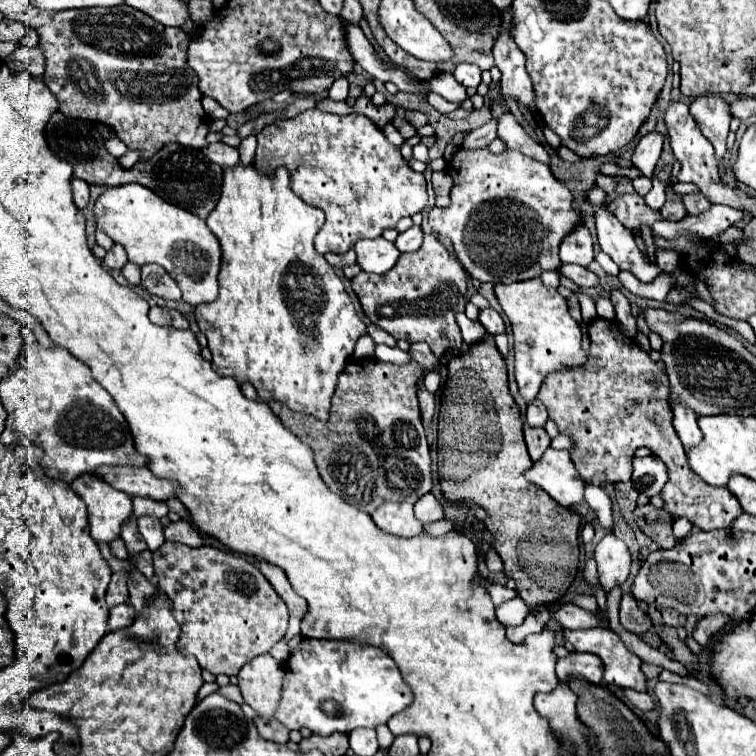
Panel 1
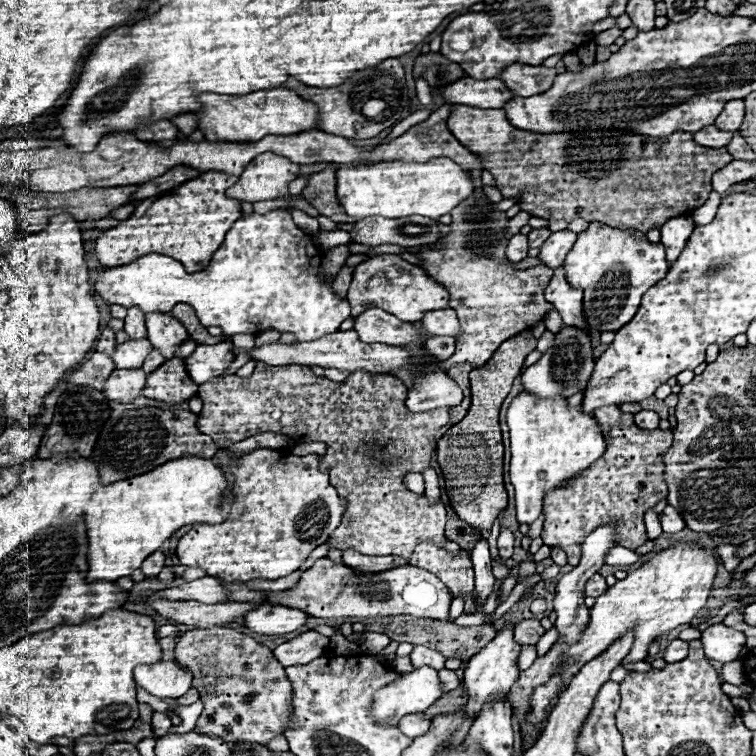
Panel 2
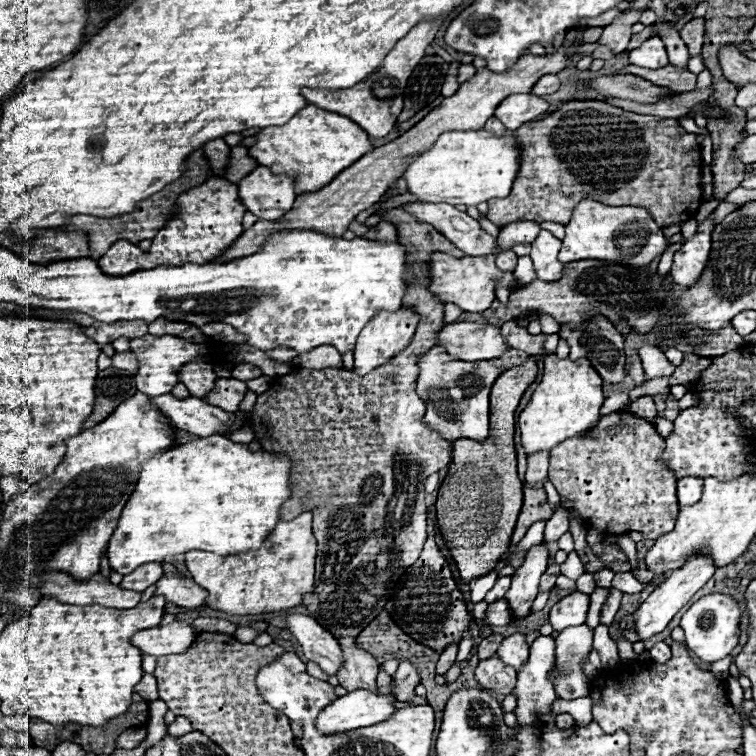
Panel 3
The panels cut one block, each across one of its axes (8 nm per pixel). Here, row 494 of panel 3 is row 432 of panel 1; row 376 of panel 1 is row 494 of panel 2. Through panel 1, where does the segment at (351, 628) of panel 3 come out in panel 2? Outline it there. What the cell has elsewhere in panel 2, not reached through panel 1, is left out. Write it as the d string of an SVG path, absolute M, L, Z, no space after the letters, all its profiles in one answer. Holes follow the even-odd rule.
M256 364L256 370L250 378L230 374L214 378L200 386L198 396L202 398L204 408L198 414L198 428L200 432L212 436L218 448L232 446L234 442L242 442L262 432L286 434L298 444L324 442L328 450L320 456L320 468L326 472L330 468L330 484L348 502L342 524L328 538L330 548L338 548L342 552L356 550L370 556L398 554L410 558L418 542L434 540L438 548L446 548L446 552L450 552L452 556L458 556L462 548L456 542L448 540L444 534L446 510L432 510L424 496L418 496L404 486L406 474L430 468L430 456L436 448L434 434L448 424L450 408L436 408L430 412L414 414L404 406L404 394L406 386L394 376L372 378L364 372L354 372L344 382L332 382L324 376L316 376L309 366L302 364Z

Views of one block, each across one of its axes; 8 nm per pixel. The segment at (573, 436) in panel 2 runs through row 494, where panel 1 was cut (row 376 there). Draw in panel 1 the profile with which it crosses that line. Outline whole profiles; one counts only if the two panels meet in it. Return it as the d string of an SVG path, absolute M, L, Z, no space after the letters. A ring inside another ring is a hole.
M534 278L514 284L496 284L494 294L512 326L516 352L516 382L526 402L536 398L542 380L550 372L574 368L586 362L586 354L582 352L580 326L570 316L568 304L556 288L546 288L540 278Z

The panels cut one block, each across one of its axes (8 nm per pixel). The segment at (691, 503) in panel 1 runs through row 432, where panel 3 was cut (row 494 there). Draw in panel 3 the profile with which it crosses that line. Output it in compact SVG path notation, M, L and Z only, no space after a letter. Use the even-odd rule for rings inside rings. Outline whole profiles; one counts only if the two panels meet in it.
M612 412L590 432L552 448L548 478L560 496L574 502L572 508L578 510L582 520L594 524L602 534L634 530L646 540L656 540L674 528L680 510L676 498L678 478L660 458L664 448L664 440L650 422L638 420L630 412Z

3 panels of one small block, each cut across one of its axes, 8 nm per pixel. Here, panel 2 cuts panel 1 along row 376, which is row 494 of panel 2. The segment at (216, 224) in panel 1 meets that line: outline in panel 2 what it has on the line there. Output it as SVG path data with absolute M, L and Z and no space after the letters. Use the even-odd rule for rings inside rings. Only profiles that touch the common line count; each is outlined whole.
M226 450L214 454L214 464L228 472L228 486L234 498L230 516L216 526L196 526L186 532L176 548L178 560L188 568L202 568L208 576L216 576L224 582L248 582L248 580L278 580L292 574L302 566L314 548L324 544L328 536L338 528L346 502L336 494L328 482L328 474L318 470L318 456L292 456L284 450L254 450L240 458L230 458Z

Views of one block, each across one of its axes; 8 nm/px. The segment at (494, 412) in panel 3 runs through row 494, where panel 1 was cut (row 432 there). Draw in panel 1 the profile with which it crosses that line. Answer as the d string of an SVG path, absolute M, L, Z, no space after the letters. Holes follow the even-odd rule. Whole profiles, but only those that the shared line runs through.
M488 334L484 342L472 346L466 354L462 352L460 356L450 358L448 362L448 382L442 392L438 416L438 478L442 494L450 504L468 504L468 500L474 500L474 504L488 514L484 524L494 538L494 550L504 562L504 574L516 582L516 594L526 602L526 606L536 610L538 606L548 606L560 600L576 576L580 554L578 530L582 516L558 506L558 502L554 502L546 492L530 484L524 478L524 470L530 466L532 460L522 436L520 410L508 390L506 362L496 350L494 338Z

